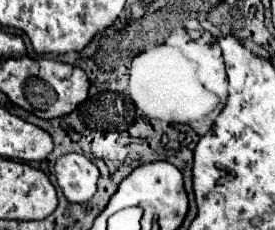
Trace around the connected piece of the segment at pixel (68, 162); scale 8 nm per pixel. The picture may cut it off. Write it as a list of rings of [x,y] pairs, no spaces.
[[[68,153],[57,159],[55,173],[58,185],[68,202],[86,202],[96,192],[99,170],[78,153]]]

